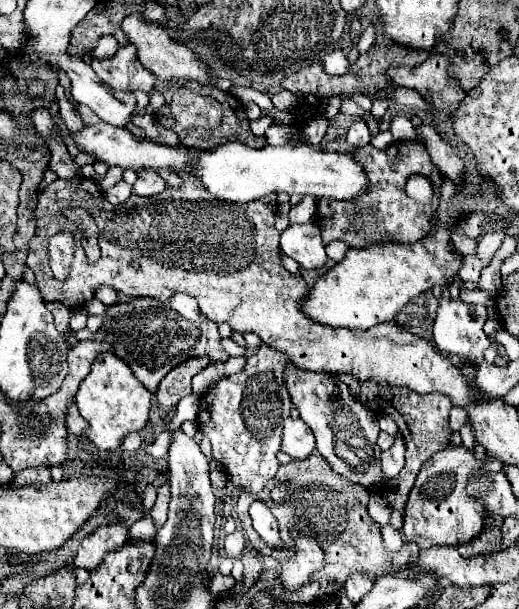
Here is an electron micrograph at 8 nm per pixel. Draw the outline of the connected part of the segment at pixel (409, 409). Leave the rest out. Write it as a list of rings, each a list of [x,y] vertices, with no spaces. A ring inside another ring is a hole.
[[[362,383],[362,389],[356,393],[354,391],[354,397],[358,401],[362,401],[370,411],[374,413],[388,413],[394,417],[396,425],[400,427],[404,439],[406,439],[406,449],[408,449],[408,459],[406,459],[406,465],[404,469],[400,471],[398,479],[390,479],[386,481],[378,491],[380,495],[386,499],[388,507],[392,511],[398,511],[398,509],[404,509],[406,505],[406,499],[408,499],[408,493],[414,485],[414,479],[422,467],[422,463],[432,457],[434,453],[442,451],[448,447],[450,443],[450,429],[448,429],[448,415],[450,415],[450,409],[452,409],[452,403],[446,395],[442,393],[428,393],[428,395],[418,395],[418,393],[412,393],[408,389],[386,389],[386,387],[380,387],[378,383]],[[376,395],[382,395],[386,397],[394,409],[376,409]]]

